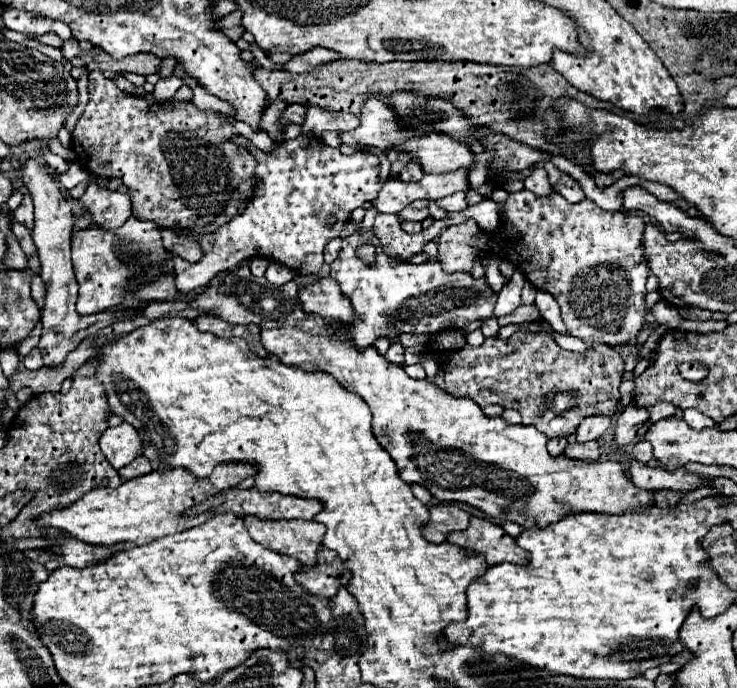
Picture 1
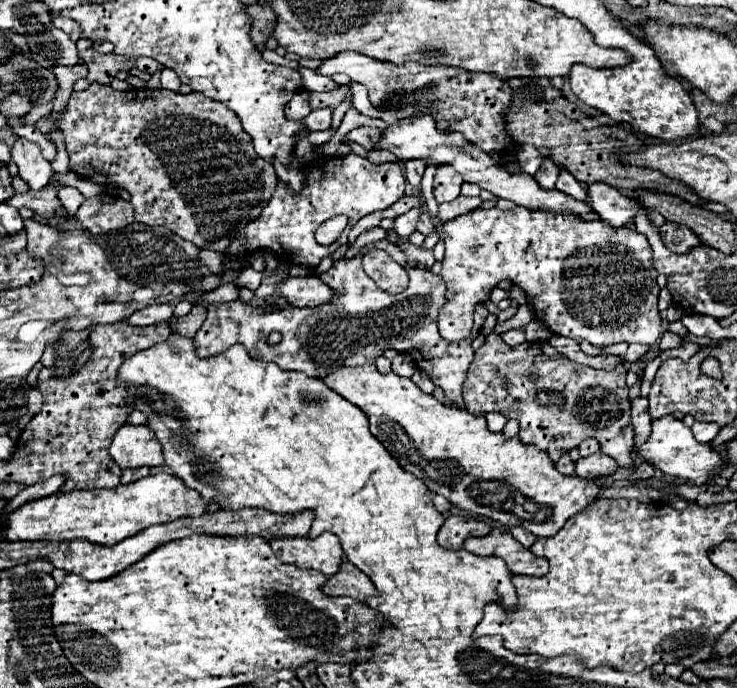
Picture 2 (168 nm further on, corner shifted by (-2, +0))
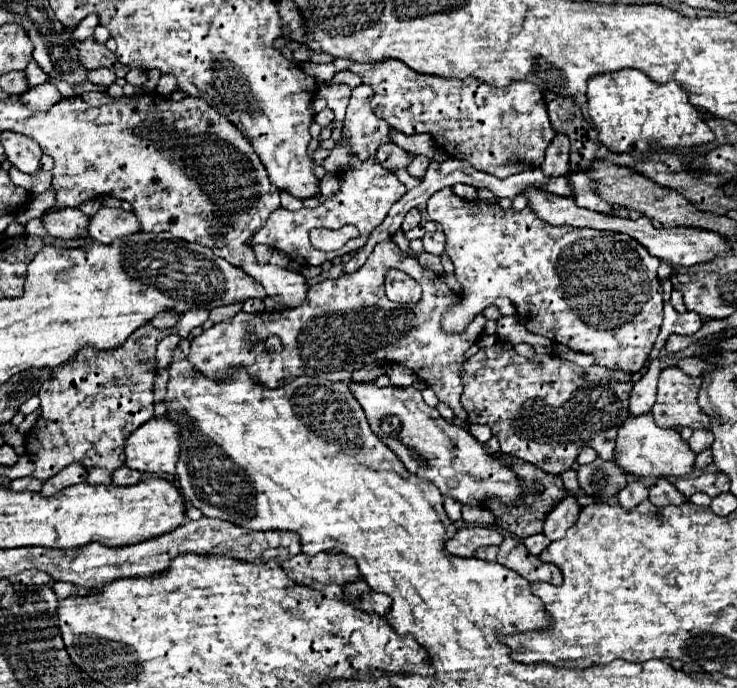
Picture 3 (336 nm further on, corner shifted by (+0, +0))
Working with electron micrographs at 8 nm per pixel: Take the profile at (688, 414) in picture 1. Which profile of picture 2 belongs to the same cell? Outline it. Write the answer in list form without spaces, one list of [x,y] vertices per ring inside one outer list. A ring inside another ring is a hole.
[[[699,421],[691,427],[695,439],[701,441],[701,443],[709,443],[709,441],[713,441],[713,437],[719,433],[719,429],[721,429],[721,427],[719,427],[717,423],[699,423]]]

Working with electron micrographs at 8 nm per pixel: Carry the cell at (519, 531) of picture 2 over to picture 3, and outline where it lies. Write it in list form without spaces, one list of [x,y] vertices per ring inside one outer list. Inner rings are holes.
[[[535,533],[535,535],[529,535],[529,537],[523,539],[523,545],[527,547],[527,551],[529,551],[531,555],[539,555],[549,543],[551,543],[551,541],[549,541],[543,533]]]

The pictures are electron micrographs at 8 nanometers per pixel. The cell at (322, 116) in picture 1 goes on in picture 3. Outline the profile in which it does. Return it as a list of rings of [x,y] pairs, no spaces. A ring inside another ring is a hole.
[[[383,143],[379,145],[377,153],[375,153],[375,159],[389,171],[395,171],[399,167],[407,167],[407,163],[411,163],[413,155],[403,151],[399,145],[395,143]]]

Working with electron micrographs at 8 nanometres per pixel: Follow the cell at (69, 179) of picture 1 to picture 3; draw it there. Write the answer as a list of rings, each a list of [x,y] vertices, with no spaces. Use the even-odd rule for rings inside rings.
[[[71,207],[49,209],[41,215],[41,221],[49,231],[49,235],[61,239],[87,237],[87,215],[83,215],[79,209],[71,209]]]

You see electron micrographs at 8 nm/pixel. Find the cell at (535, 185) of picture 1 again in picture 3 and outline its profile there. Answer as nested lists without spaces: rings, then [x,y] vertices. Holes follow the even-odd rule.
[[[559,133],[547,147],[541,171],[545,177],[559,177],[569,171],[569,141],[563,133]]]

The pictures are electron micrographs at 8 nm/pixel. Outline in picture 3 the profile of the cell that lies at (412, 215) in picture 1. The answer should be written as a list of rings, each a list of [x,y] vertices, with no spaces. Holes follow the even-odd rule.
[[[441,231],[425,233],[421,241],[423,241],[423,247],[425,247],[425,251],[427,251],[427,253],[433,253],[433,255],[441,255],[441,253],[443,253],[445,239],[443,239],[443,233],[441,233]]]

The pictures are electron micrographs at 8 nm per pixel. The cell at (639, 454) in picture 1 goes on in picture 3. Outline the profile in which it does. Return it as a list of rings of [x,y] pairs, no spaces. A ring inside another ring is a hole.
[[[631,481],[627,483],[625,489],[619,491],[619,503],[623,505],[623,509],[631,509],[631,507],[637,507],[643,499],[647,499],[647,487],[641,483],[641,481]]]

